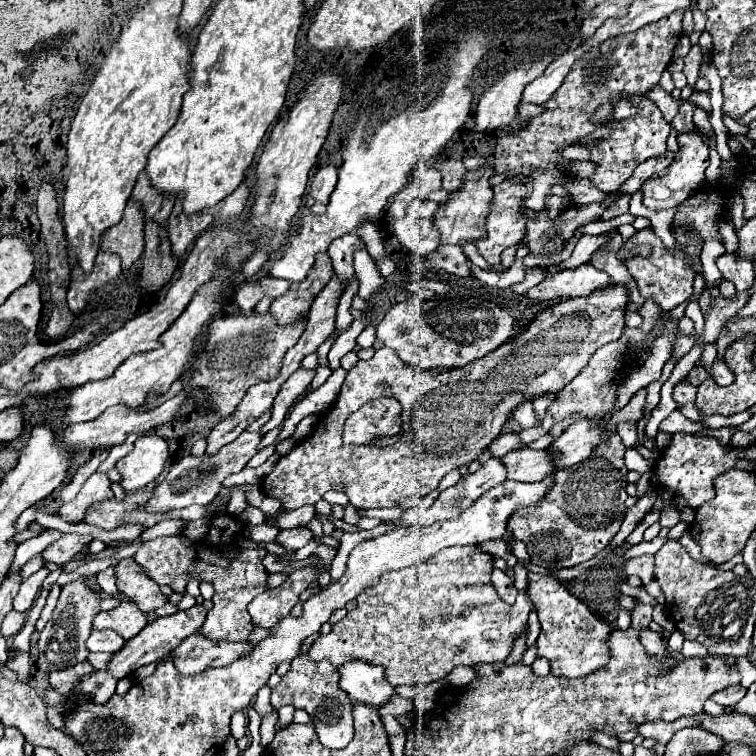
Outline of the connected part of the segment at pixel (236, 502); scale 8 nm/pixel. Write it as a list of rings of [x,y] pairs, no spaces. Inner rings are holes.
[[[233,490],[231,500],[229,500],[229,504],[227,504],[227,512],[229,512],[231,516],[241,516],[241,512],[243,512],[245,508],[247,508],[247,502],[245,502],[243,492],[241,492],[241,490]]]

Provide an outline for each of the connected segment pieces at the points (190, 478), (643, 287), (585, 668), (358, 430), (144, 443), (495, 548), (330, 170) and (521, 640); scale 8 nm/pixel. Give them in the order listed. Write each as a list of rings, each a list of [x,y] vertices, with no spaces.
[[[241,432],[241,436],[229,444],[225,444],[217,454],[201,454],[201,456],[185,456],[181,458],[177,464],[173,464],[173,468],[167,472],[167,476],[163,478],[161,484],[157,484],[153,498],[147,502],[145,510],[147,512],[167,512],[167,510],[175,510],[175,508],[185,508],[191,504],[209,504],[217,492],[223,486],[223,480],[231,474],[241,472],[247,462],[257,454],[257,446],[263,440],[263,432]]]
[[[649,226],[649,228],[645,228],[645,230],[635,232],[629,240],[625,240],[623,246],[621,246],[621,252],[631,252],[631,250],[635,250],[635,248],[641,246],[641,244],[649,244],[649,246],[651,246],[651,250],[653,250],[651,256],[647,256],[647,258],[639,258],[639,256],[621,258],[621,262],[627,266],[627,270],[629,270],[631,276],[635,278],[641,296],[643,296],[643,298],[653,298],[653,300],[657,300],[659,308],[663,308],[663,310],[671,310],[671,308],[679,306],[681,302],[689,300],[691,294],[693,294],[691,286],[693,286],[693,276],[695,276],[695,274],[693,274],[693,270],[687,268],[687,264],[691,262],[691,258],[685,254],[685,250],[679,248],[679,246],[675,246],[673,252],[667,250],[667,248],[663,246],[661,238],[657,238],[655,232],[653,232],[653,228]]]
[[[533,574],[527,588],[541,622],[541,634],[537,638],[537,656],[543,656],[551,662],[551,674],[577,678],[591,674],[609,662],[609,634],[613,632],[611,624],[597,616],[583,600],[571,594],[563,582],[549,574]]]
[[[377,398],[363,404],[345,420],[343,444],[371,444],[379,436],[395,436],[399,432],[401,408],[395,398]]]
[[[147,434],[137,438],[135,448],[117,462],[117,472],[121,474],[119,486],[129,494],[145,488],[153,480],[159,478],[159,474],[165,468],[167,462],[167,442],[161,436]]]
[[[493,539],[483,542],[480,544],[480,549],[505,559],[511,568],[518,562],[518,559],[508,551],[507,544],[503,539]]]
[[[335,166],[319,168],[317,174],[313,176],[313,182],[311,182],[309,194],[311,194],[317,202],[327,204],[331,192],[335,190],[335,184],[337,184],[337,168],[335,168]]]
[[[528,625],[527,628],[523,631],[523,634],[519,636],[519,638],[515,639],[514,647],[506,660],[504,661],[506,665],[513,665],[521,661],[521,658],[524,652],[527,650],[526,645],[526,636],[528,633]]]

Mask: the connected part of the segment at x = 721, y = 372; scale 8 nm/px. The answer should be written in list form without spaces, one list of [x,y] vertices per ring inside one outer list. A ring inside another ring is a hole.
[[[723,360],[713,364],[713,368],[711,368],[711,376],[713,376],[715,382],[722,387],[732,384],[735,380],[733,372]]]

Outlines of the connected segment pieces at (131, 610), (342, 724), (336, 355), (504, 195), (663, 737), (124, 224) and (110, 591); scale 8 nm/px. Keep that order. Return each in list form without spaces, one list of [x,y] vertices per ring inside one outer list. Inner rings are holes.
[[[123,600],[117,608],[107,612],[97,612],[93,618],[93,628],[109,628],[121,634],[125,640],[133,638],[147,624],[147,616],[139,610],[133,600]]]
[[[301,654],[291,662],[289,672],[283,676],[279,686],[271,690],[271,704],[275,710],[285,704],[307,710],[319,736],[319,742],[327,748],[345,748],[353,738],[353,714],[351,714],[353,704],[347,692],[341,690],[339,678],[337,669],[328,660],[315,664],[315,662],[309,662],[305,654]]]
[[[367,310],[367,316],[365,316],[365,318],[355,320],[355,322],[351,324],[351,328],[349,328],[347,332],[343,332],[343,334],[335,340],[335,344],[333,344],[333,348],[329,350],[329,356],[327,356],[331,370],[337,370],[341,356],[345,356],[347,352],[351,352],[351,350],[355,348],[355,340],[357,340],[357,336],[361,334],[361,330],[367,326],[367,322],[369,322],[369,310]]]
[[[501,182],[499,186],[493,188],[495,196],[493,202],[489,204],[489,214],[487,214],[487,238],[475,242],[479,254],[491,264],[499,264],[501,252],[505,248],[511,248],[521,242],[525,236],[525,222],[519,214],[521,198],[525,196],[525,186],[517,182]]]
[[[681,716],[673,722],[661,722],[661,720],[645,722],[645,724],[637,726],[637,734],[641,734],[643,738],[651,738],[657,744],[667,744],[675,736],[675,732],[685,726],[695,726],[695,720],[691,716]]]
[[[127,202],[121,222],[105,232],[101,250],[117,254],[121,258],[123,270],[129,270],[143,254],[143,214],[137,210],[137,202]]]
[[[112,564],[107,569],[99,572],[96,577],[96,582],[100,590],[106,595],[123,597],[123,594],[116,586],[115,578],[112,576],[107,578],[107,574],[115,574],[114,568],[116,564]]]

